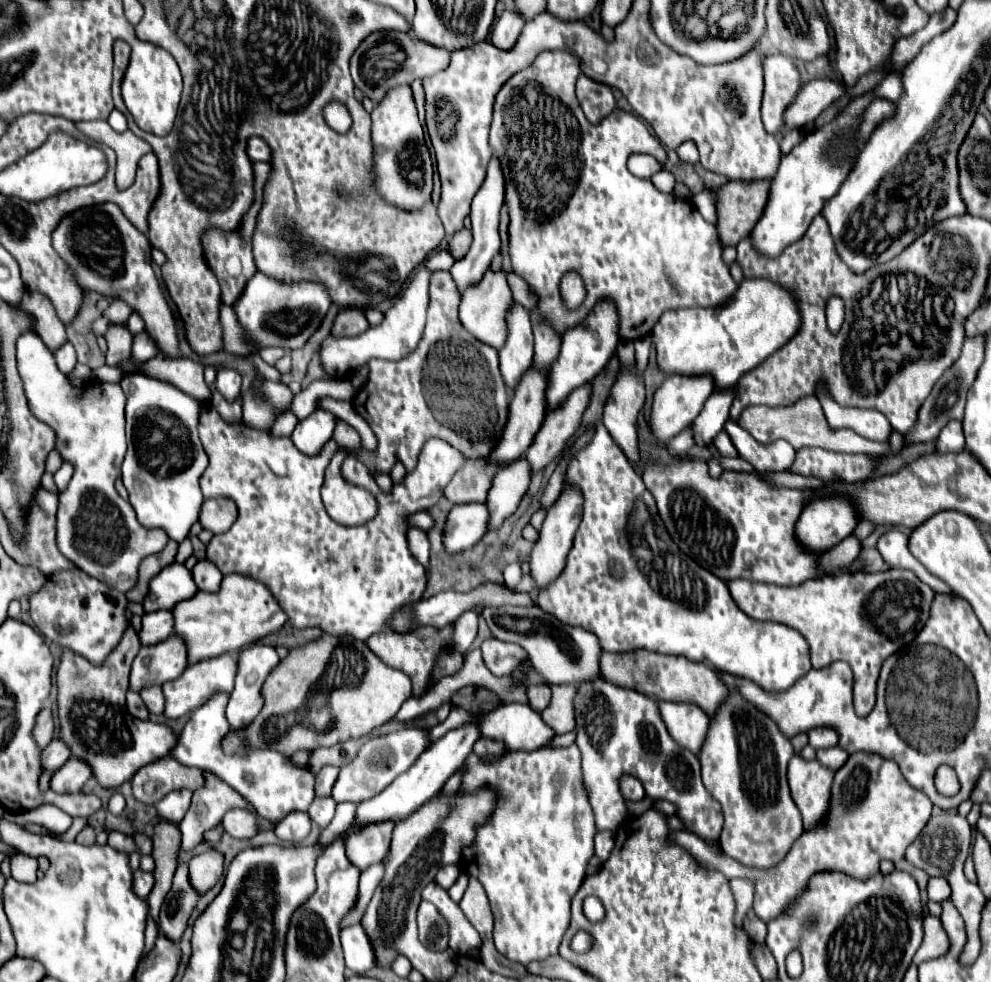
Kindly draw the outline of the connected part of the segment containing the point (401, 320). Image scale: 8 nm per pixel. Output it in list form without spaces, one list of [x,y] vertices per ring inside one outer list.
[[[419,265],[413,279],[407,285],[407,289],[399,297],[399,301],[385,313],[385,319],[381,325],[369,327],[365,333],[361,333],[357,337],[335,339],[329,335],[321,343],[321,363],[323,363],[325,371],[331,373],[335,379],[345,379],[345,373],[357,369],[359,365],[367,363],[373,357],[399,361],[401,357],[409,355],[423,337],[423,329],[425,329],[425,321],[427,321],[427,307],[429,307],[429,279],[431,279],[431,271],[425,265]]]

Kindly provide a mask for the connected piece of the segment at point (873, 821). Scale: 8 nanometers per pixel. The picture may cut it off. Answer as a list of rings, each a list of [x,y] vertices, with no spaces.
[[[857,751],[835,773],[825,819],[813,829],[803,831],[785,859],[773,869],[745,869],[739,861],[733,861],[733,857],[725,857],[723,851],[707,845],[687,831],[671,831],[669,841],[689,849],[695,861],[705,865],[705,869],[717,869],[727,879],[745,877],[753,881],[753,909],[765,923],[769,923],[773,917],[783,915],[783,911],[787,911],[789,905],[807,889],[809,879],[821,871],[839,871],[857,879],[869,879],[879,873],[879,863],[883,859],[893,863],[899,861],[905,855],[905,849],[927,825],[931,809],[933,803],[905,781],[897,763],[881,755]]]

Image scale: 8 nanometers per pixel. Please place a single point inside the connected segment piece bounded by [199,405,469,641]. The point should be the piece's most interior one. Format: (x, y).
(347, 580)

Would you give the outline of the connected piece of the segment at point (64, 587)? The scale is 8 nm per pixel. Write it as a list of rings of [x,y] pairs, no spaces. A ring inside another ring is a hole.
[[[59,571],[51,575],[45,587],[31,595],[31,619],[39,627],[39,631],[49,637],[49,641],[59,643],[61,647],[69,647],[75,653],[81,653],[89,661],[103,663],[109,651],[119,643],[129,619],[125,615],[127,597],[89,577],[85,571]]]

